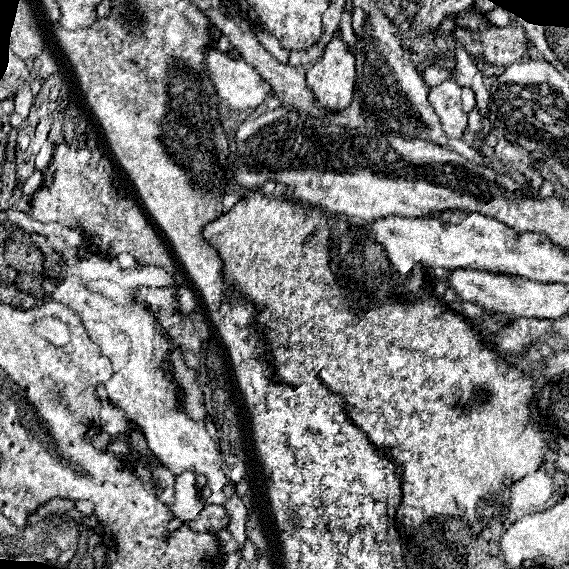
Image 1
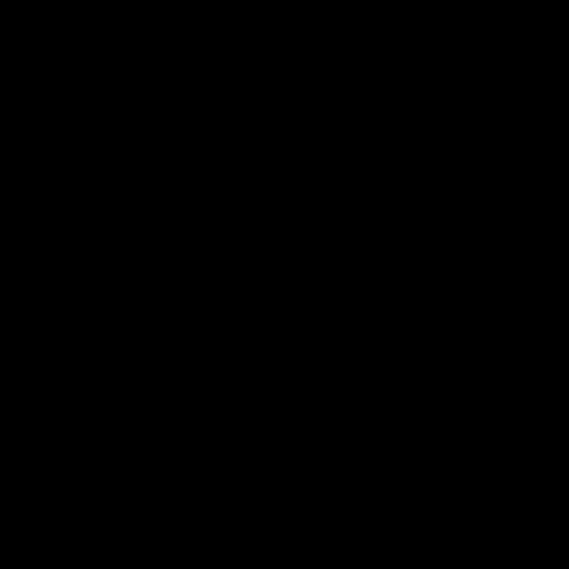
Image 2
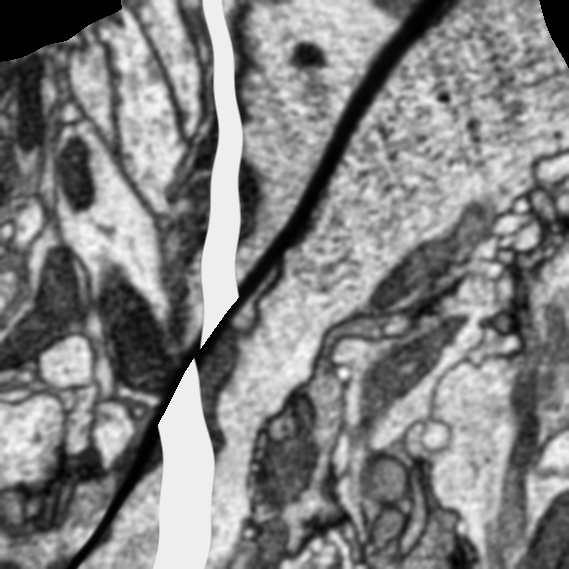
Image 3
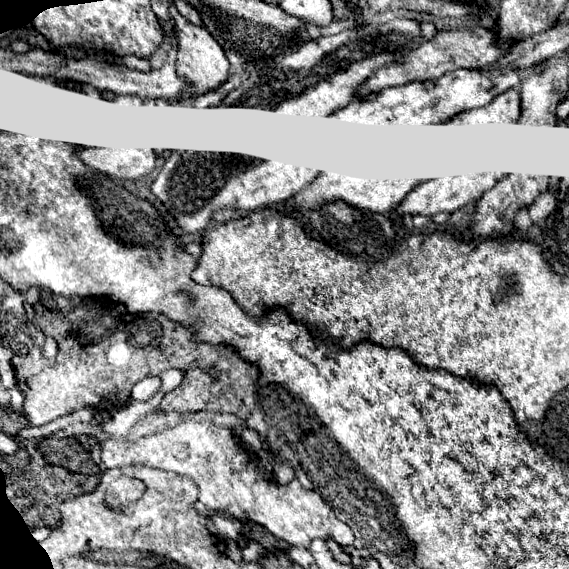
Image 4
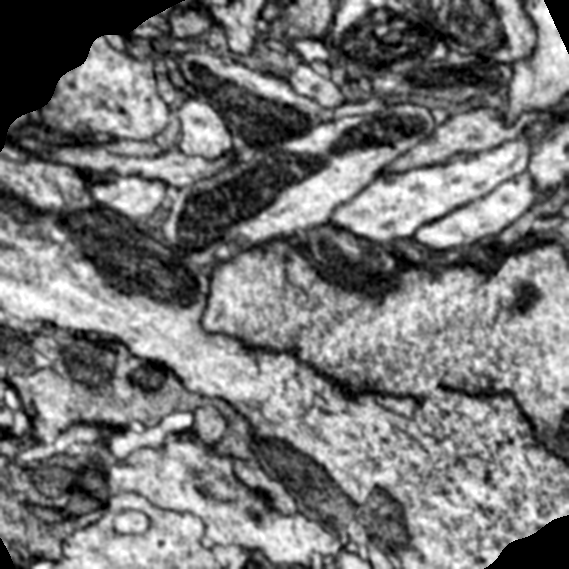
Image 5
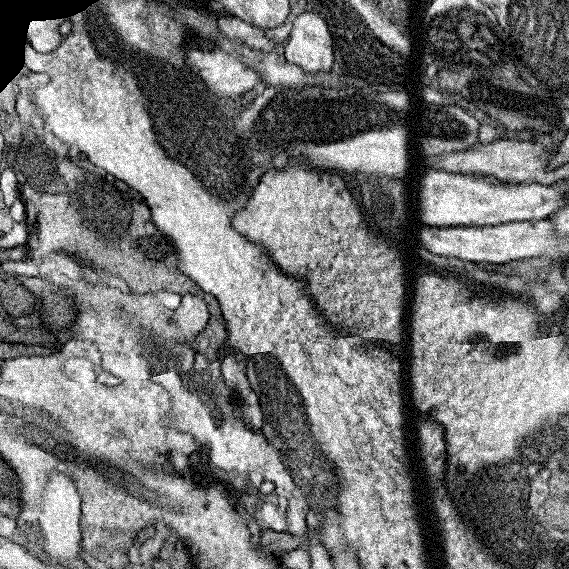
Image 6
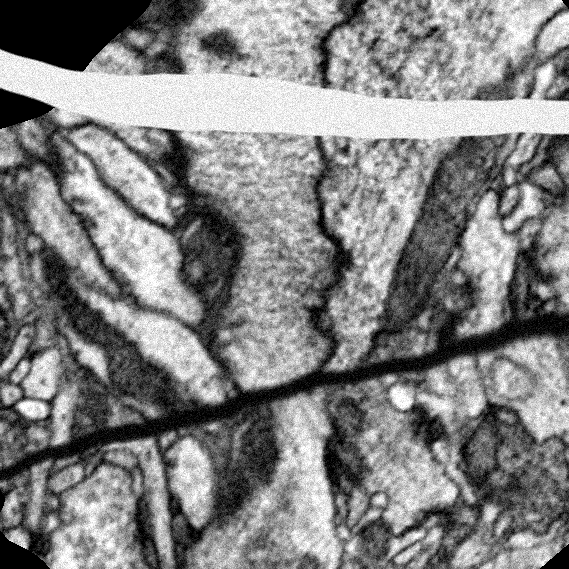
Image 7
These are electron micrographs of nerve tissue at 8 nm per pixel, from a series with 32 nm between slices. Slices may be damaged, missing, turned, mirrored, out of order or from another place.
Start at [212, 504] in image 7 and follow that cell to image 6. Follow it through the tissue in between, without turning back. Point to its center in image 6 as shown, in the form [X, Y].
[228, 76]

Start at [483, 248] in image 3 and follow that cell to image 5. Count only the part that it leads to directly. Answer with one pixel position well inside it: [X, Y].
[188, 479]

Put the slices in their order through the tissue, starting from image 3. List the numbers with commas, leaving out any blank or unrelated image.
3, 6, 5, 1, 4, 7

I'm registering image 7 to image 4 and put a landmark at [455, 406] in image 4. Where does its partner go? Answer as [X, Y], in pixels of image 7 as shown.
[352, 83]

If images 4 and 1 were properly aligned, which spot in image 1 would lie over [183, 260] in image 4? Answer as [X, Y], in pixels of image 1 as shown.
[207, 205]

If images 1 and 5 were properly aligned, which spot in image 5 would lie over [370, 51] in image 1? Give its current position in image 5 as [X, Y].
[217, 90]

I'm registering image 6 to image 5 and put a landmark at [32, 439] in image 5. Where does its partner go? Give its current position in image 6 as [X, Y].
[20, 255]

